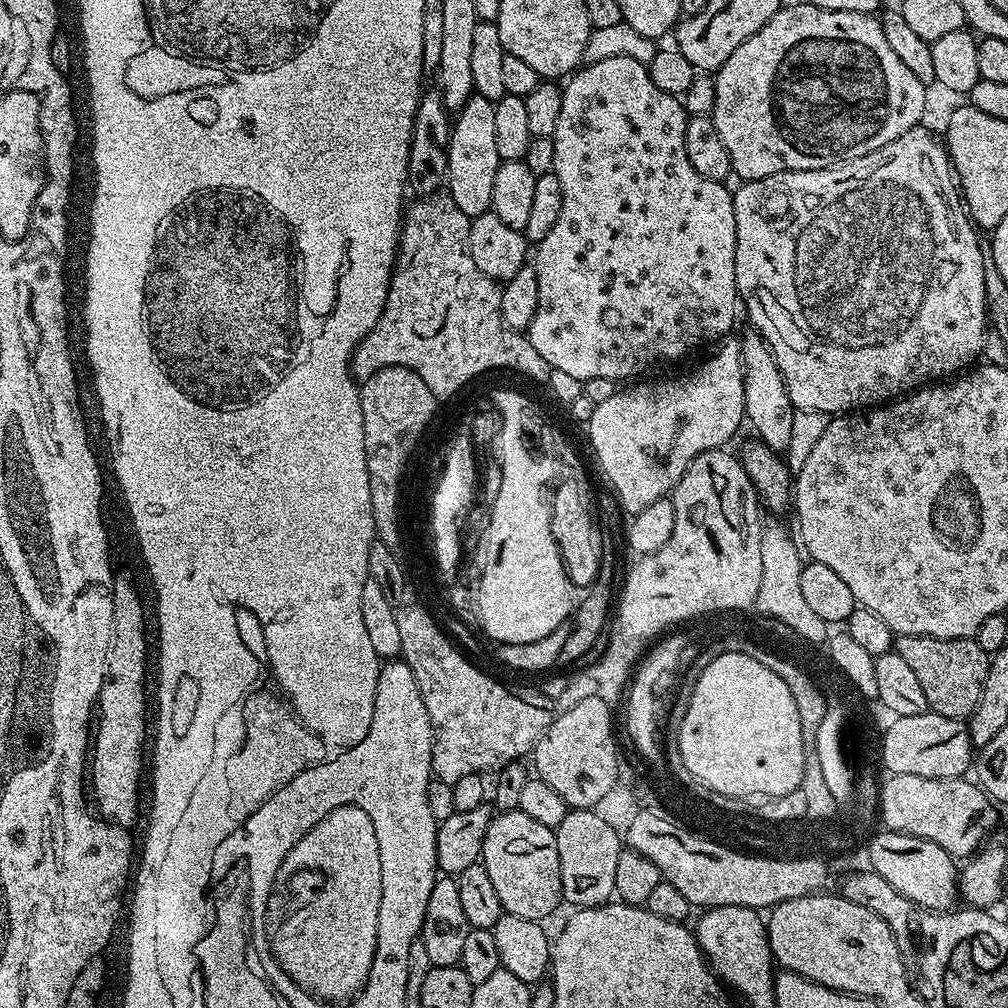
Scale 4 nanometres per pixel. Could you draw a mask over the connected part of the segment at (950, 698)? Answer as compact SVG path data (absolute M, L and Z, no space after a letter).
M897 635L894 650L918 677L931 711L955 720L964 720L971 716L974 706L978 706L978 698L982 698L982 686L986 686L986 674L990 670L990 653L982 650L982 646L978 646L974 638Z

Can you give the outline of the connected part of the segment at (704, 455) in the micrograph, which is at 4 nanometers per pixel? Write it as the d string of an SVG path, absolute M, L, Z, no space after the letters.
M711 448L699 454L688 463L688 469L682 474L682 478L676 483L675 488L670 493L670 499L674 506L674 534L670 534L670 540L657 552L652 552L648 556L639 557L636 565L628 572L628 577L623 577L622 587L618 592L618 607L623 611L623 629L626 635L637 640L639 636L648 634L651 638L659 637L663 632L664 624L670 620L677 620L681 616L690 616L693 613L701 612L701 609L718 609L720 614L727 614L731 608L752 608L756 603L758 586L762 586L762 519L760 520L761 505L758 503L756 487L750 482L746 474L743 463L736 460L724 448Z

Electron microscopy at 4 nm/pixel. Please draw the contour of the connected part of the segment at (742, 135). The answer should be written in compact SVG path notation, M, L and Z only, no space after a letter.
M810 2L792 4L789 8L788 5L781 7L780 11L774 14L774 18L770 18L770 22L766 22L766 26L758 30L758 34L746 38L746 42L742 42L742 46L738 46L738 50L734 50L730 58L726 58L724 65L717 68L714 75L716 93L714 94L714 110L711 114L712 121L714 126L718 126L718 135L730 154L732 171L737 177L740 175L741 181L766 178L779 172L818 170L832 168L836 164L845 164L848 160L862 158L862 154L870 154L886 146L886 142L894 142L894 138L906 134L906 130L917 127L923 121L920 119L924 116L926 85L918 82L918 78L914 78L912 71L898 59L898 54L894 54L893 48L886 42L886 34L882 34L879 19L867 12L826 10Z

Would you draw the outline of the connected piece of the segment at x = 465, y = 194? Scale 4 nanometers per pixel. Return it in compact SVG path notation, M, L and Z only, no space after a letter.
M473 94L461 112L455 113L448 137L448 179L446 191L454 198L458 210L470 218L489 211L494 198L494 174L502 163L494 131L493 101Z

